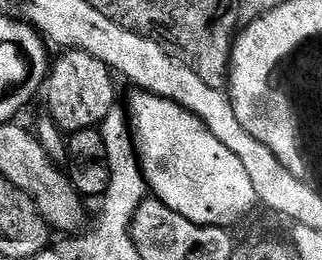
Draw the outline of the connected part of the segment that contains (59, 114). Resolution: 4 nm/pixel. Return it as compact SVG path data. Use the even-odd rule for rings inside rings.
M68 49L60 54L56 61L54 58L41 90L41 101L47 104L47 109L51 112L48 113L50 120L67 135L102 126L105 115L117 108L116 78L112 70L101 63L101 59L80 49Z

